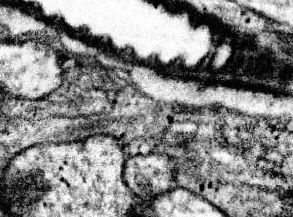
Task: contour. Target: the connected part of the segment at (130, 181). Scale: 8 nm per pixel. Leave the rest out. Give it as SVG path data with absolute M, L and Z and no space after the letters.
M163 154L131 156L125 162L123 178L133 194L143 200L151 200L155 194L163 194L173 188L173 164L169 156Z

